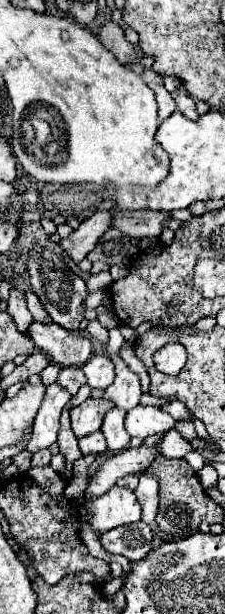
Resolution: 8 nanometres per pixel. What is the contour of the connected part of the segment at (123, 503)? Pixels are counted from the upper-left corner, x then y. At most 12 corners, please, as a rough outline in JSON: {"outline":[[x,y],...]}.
{"outline":[[112,486],[92,502],[92,528],[108,532],[138,522],[130,488]]}

